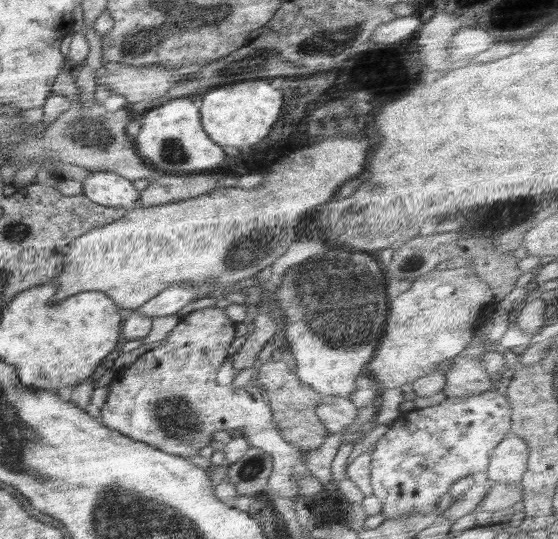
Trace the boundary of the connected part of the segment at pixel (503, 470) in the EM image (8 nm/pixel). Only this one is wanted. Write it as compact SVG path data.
M509 433L500 441L491 453L486 469L488 479L494 482L521 481L527 469L528 447L524 439L514 433Z

